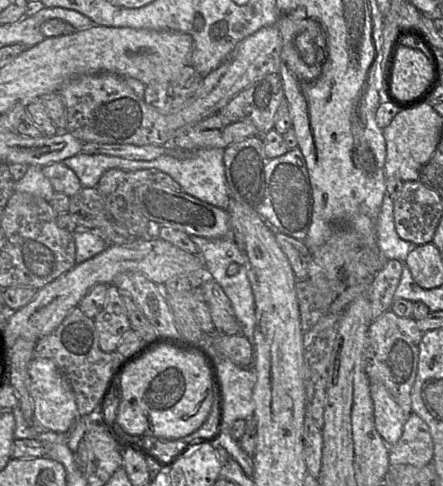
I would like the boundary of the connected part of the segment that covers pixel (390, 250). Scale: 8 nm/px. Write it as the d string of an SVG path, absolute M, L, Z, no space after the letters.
M388 195L384 197L376 221L376 241L380 251L388 260L398 260L402 263L417 246L412 242L401 239L397 234L393 217L393 200Z

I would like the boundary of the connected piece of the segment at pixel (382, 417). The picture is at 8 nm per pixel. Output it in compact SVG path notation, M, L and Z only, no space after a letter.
M370 382L370 388L376 429L385 442L392 446L400 439L407 417L383 384Z

